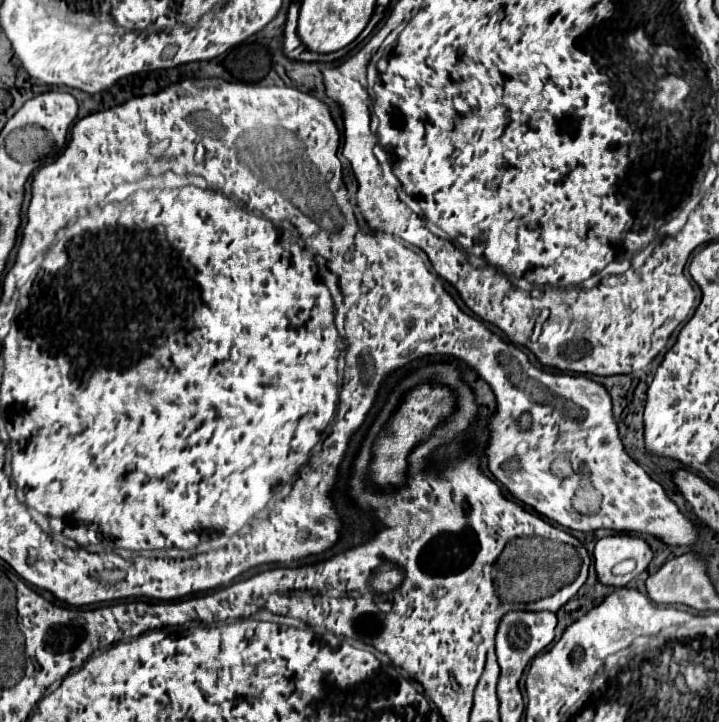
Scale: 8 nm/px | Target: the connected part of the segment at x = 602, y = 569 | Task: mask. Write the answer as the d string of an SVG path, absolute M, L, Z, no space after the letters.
M606 536L598 540L594 548L594 568L598 582L606 586L626 586L634 576L648 568L650 560L652 550L638 536Z

